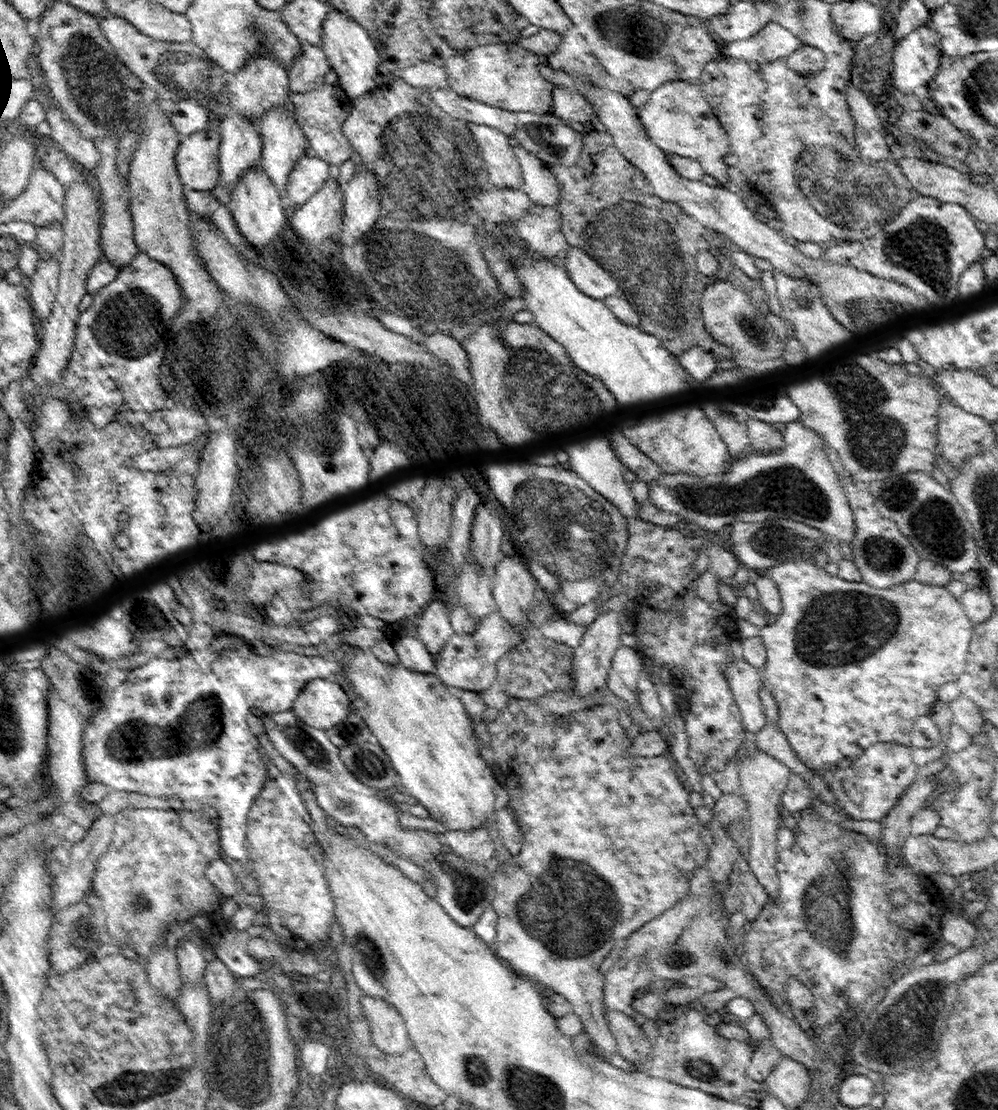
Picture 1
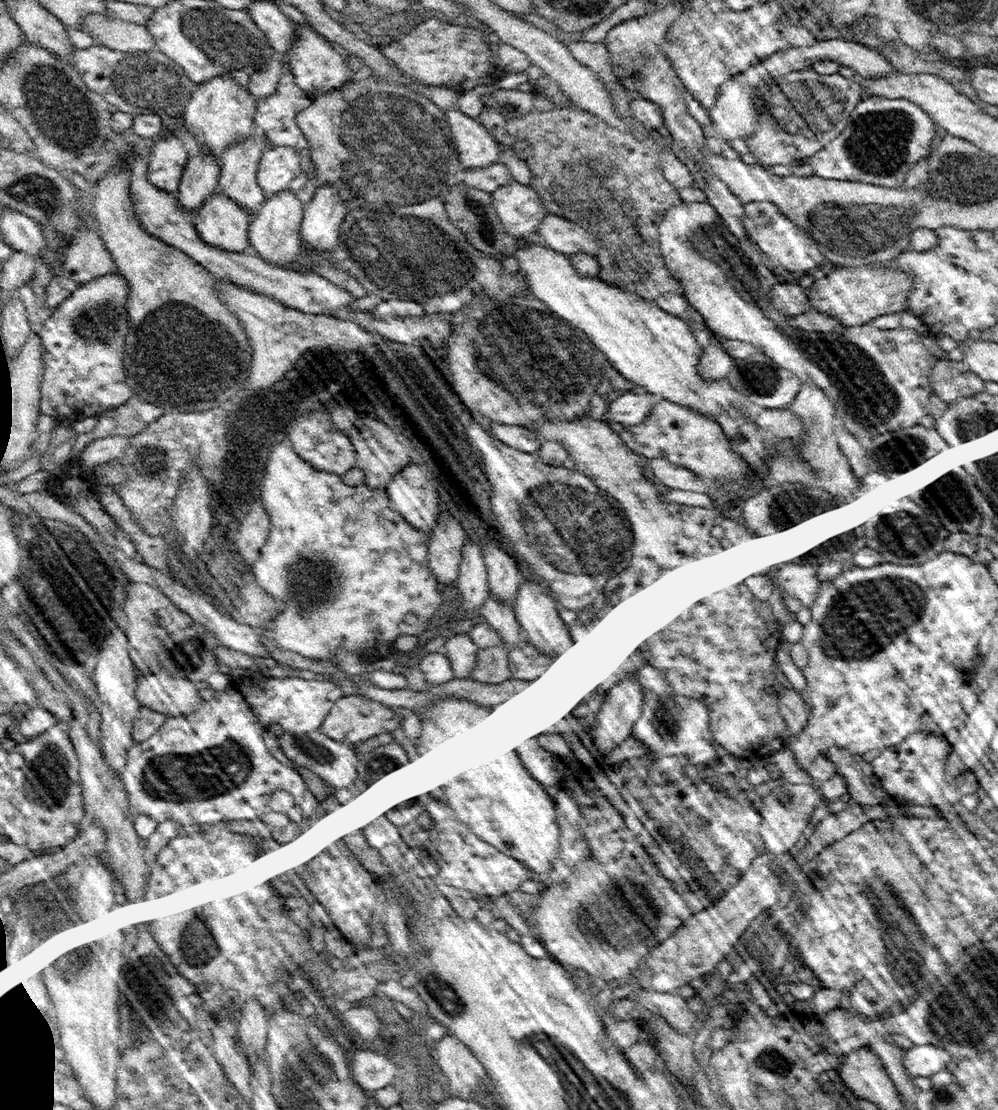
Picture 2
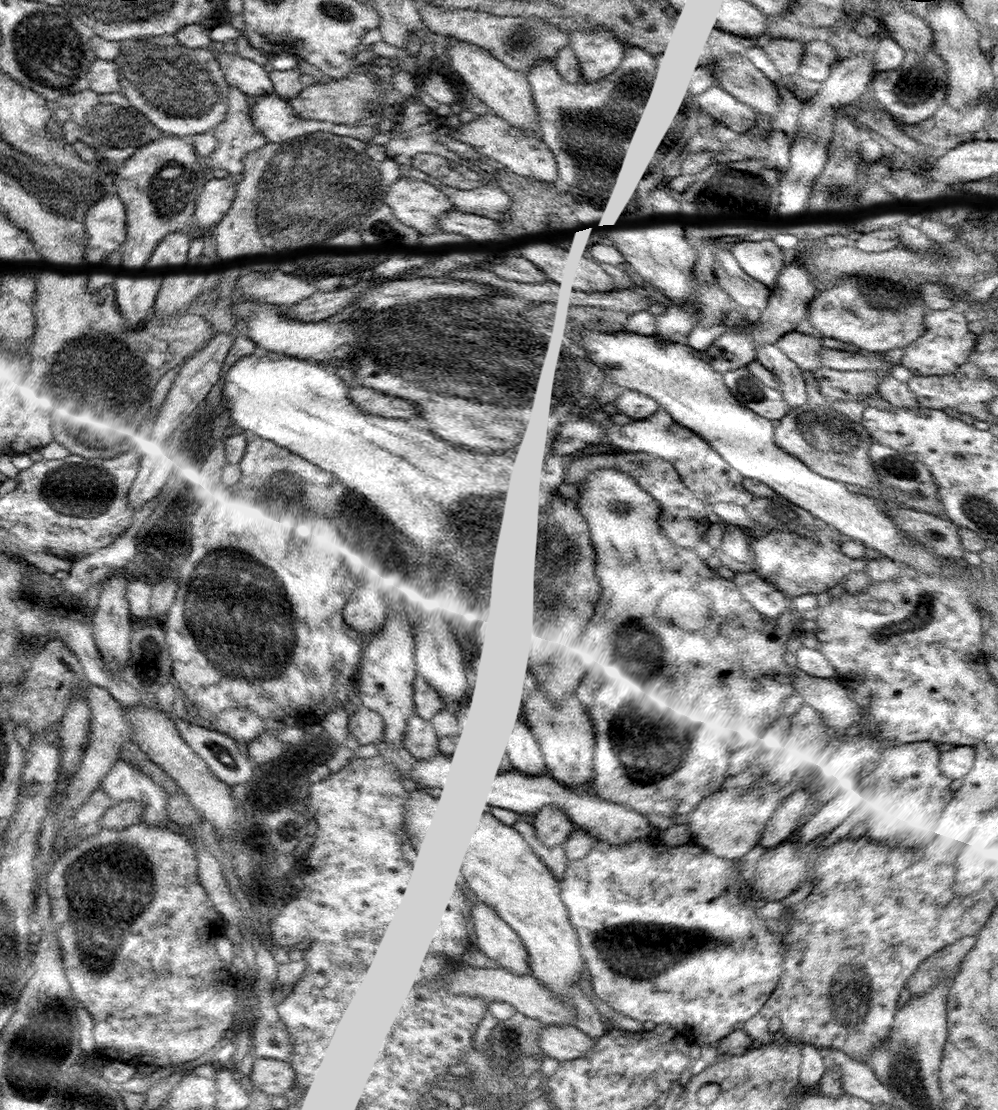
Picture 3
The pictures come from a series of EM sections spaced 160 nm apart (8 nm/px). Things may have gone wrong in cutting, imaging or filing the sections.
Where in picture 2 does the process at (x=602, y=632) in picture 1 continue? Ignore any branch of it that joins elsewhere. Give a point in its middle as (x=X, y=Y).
(x=622, y=708)

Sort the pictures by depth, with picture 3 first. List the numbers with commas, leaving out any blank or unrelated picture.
3, 2, 1

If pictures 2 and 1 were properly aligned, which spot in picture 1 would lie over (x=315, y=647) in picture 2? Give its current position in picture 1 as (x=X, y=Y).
(x=291, y=624)

